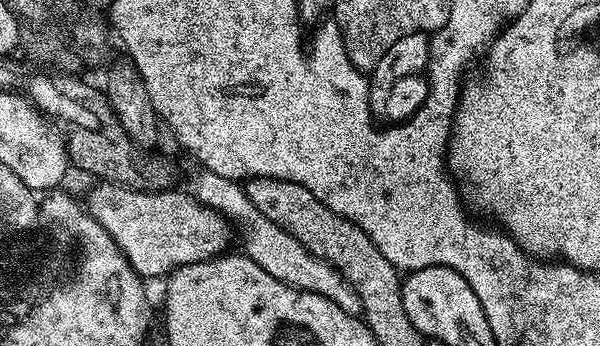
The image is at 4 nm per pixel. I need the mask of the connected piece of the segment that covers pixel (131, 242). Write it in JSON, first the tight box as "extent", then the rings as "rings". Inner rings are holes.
{"extent":[86,183,230,279],"rings":[[[111,183],[93,185],[86,211],[114,239],[142,279],[167,278],[177,265],[210,261],[227,250],[230,222],[187,191],[179,193],[176,187],[149,191]]]}

